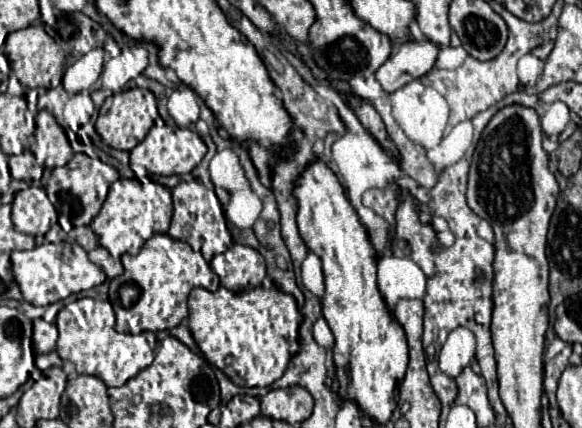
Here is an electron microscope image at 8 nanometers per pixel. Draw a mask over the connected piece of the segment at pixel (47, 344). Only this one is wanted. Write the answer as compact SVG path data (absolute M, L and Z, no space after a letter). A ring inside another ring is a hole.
M34 319L34 335L32 345L36 353L50 353L56 349L58 329L54 323L46 323L44 319Z

